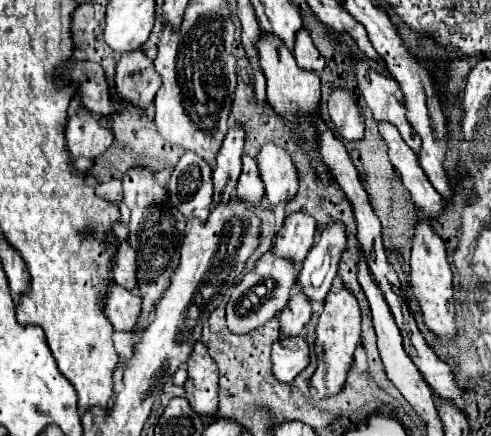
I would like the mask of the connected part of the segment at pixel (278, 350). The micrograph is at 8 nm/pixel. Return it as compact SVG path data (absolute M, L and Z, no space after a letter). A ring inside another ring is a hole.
M279 337L271 351L273 375L279 381L291 383L309 365L309 357L309 343L303 337Z

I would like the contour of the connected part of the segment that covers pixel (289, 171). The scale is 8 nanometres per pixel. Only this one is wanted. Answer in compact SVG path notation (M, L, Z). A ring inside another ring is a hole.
M275 143L263 145L257 155L257 163L265 183L265 195L271 205L295 197L299 175L295 163L291 163L291 155L287 155L283 147L275 147Z

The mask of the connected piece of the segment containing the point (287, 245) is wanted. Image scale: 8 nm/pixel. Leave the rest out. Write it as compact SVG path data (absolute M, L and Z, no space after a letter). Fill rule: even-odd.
M303 213L287 215L281 231L275 237L273 253L277 257L287 257L293 259L295 263L301 263L309 253L311 243L315 241L315 231L317 231L317 223L315 219L311 219L311 215L303 215Z

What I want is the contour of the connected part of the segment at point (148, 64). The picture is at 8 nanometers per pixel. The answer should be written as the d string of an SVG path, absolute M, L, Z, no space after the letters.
M143 49L131 51L131 55L121 55L115 75L117 93L143 109L151 105L155 93L161 87L161 77L153 67L153 61Z

